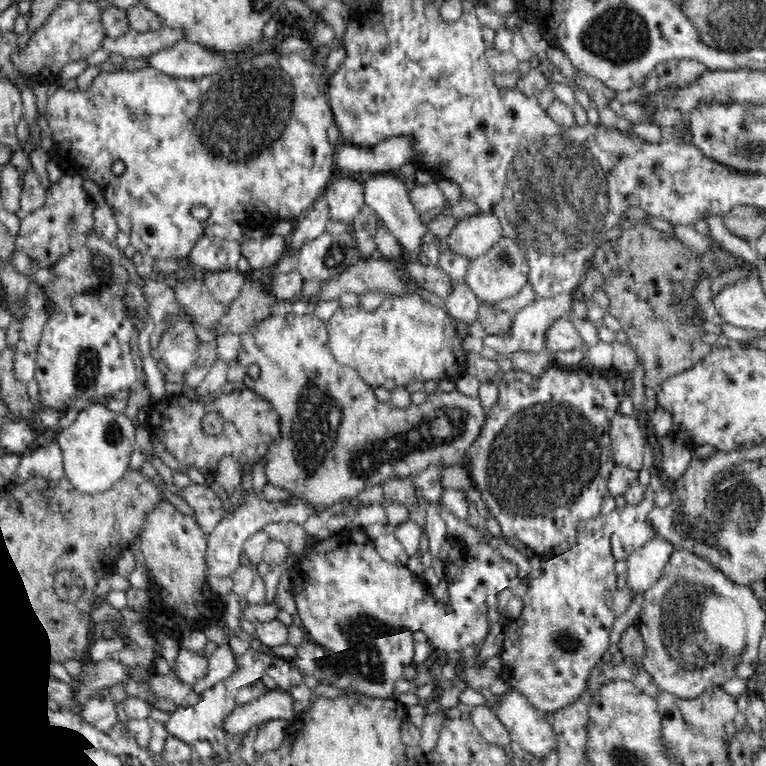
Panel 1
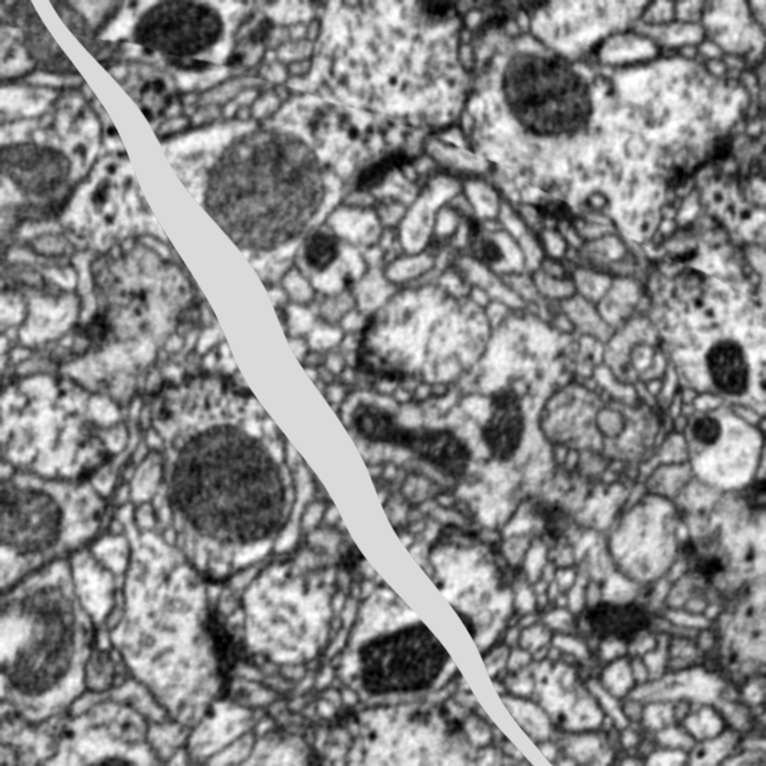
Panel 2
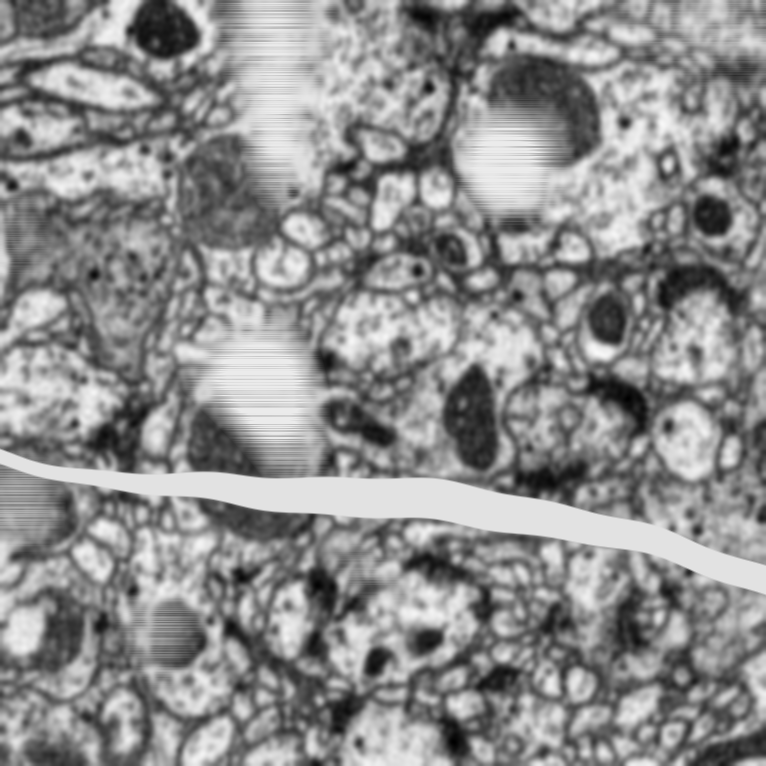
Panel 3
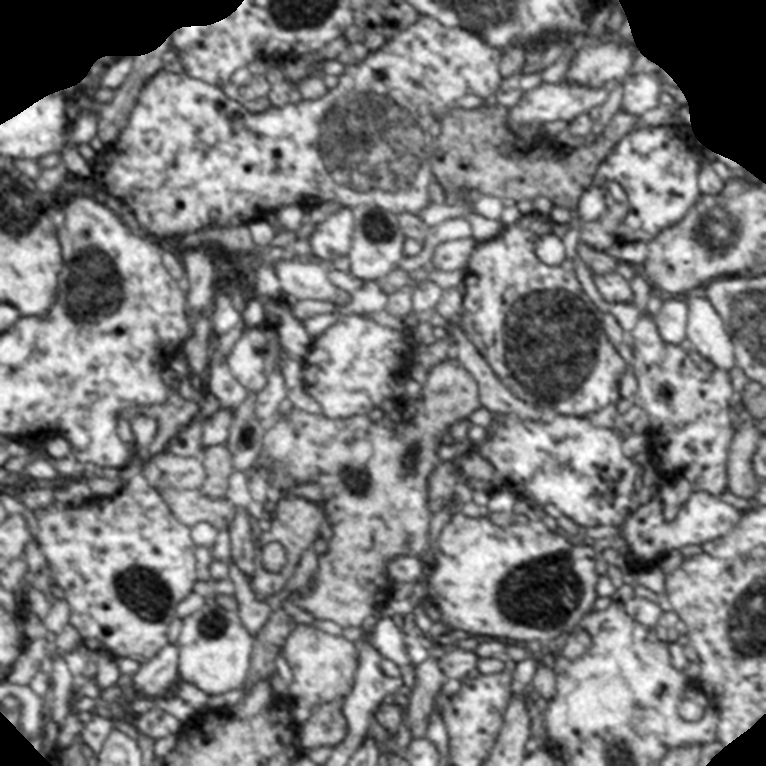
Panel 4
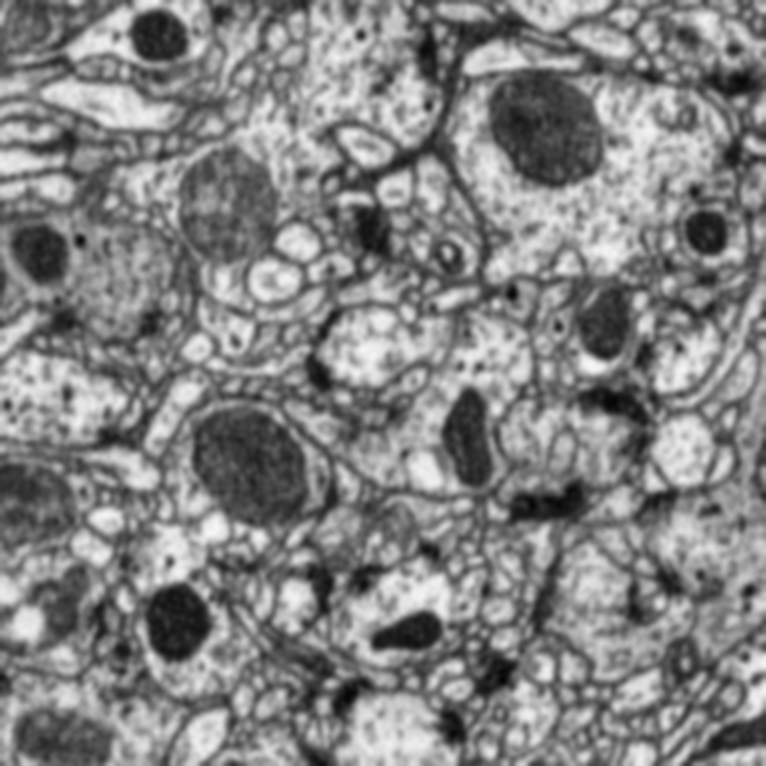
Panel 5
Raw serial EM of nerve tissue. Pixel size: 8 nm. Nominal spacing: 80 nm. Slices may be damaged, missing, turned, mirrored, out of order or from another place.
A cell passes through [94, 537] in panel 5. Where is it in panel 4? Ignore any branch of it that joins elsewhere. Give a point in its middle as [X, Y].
[705, 331]

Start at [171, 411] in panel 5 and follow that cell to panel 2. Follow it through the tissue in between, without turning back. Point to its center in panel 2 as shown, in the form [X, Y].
[146, 482]

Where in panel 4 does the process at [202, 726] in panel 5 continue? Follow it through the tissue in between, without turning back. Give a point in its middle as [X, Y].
[649, 537]

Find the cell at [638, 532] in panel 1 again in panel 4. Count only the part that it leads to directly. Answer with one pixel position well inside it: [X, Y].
[671, 320]

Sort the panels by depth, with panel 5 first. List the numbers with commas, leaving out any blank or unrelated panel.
5, 3, 1, 2, 4

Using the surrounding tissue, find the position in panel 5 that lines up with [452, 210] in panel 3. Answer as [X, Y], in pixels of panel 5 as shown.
[450, 220]

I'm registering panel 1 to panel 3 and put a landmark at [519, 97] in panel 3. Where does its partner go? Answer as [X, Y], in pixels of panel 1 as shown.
[265, 102]

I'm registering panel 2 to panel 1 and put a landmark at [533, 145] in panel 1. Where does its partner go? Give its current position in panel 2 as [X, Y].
[290, 137]

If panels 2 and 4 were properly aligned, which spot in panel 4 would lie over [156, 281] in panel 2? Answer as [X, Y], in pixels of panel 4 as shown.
[464, 145]

